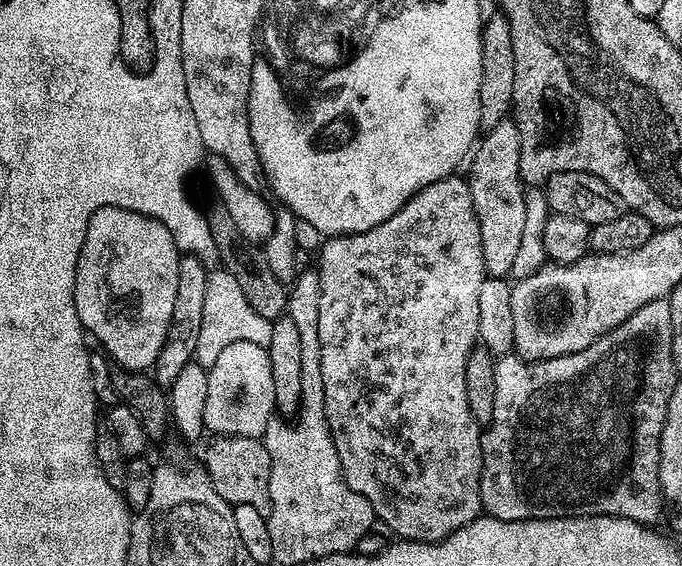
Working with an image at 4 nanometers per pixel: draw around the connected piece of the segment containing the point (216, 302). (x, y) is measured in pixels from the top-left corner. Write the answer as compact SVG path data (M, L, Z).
M225 270L209 271L208 280L202 285L204 301L200 304L200 320L196 329L195 363L210 369L218 359L218 354L233 342L254 342L267 348L272 337L272 321L267 320L246 300L234 274Z

